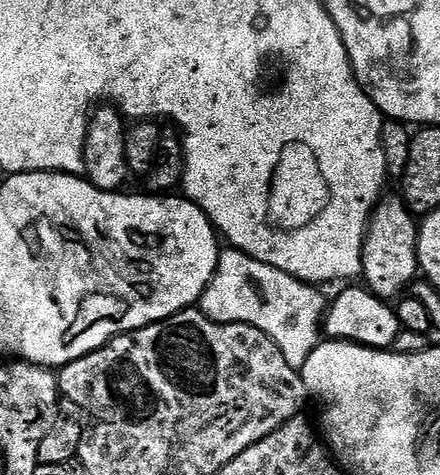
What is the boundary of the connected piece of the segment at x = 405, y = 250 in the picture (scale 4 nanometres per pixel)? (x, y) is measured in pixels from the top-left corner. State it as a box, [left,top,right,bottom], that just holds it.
[361,198,419,302]

